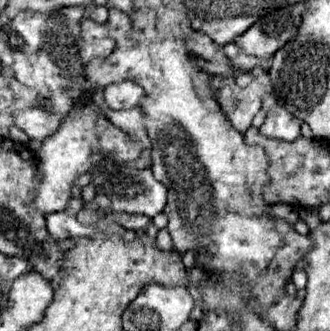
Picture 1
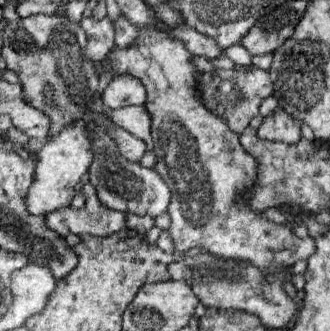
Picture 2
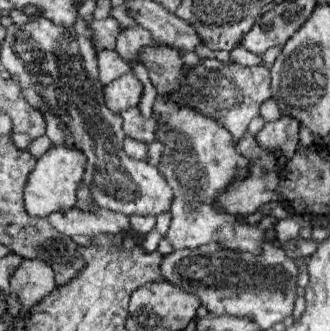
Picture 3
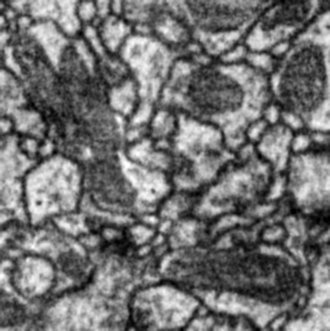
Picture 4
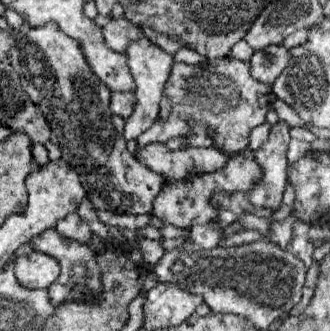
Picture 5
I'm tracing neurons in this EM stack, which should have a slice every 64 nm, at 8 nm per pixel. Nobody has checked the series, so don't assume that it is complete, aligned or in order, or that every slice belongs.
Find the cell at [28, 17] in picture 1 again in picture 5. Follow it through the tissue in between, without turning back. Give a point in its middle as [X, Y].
[54, 72]

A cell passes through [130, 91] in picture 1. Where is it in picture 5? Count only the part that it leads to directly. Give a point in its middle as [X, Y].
[123, 104]

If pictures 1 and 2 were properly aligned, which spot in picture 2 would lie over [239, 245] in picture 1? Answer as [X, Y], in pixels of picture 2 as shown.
[240, 246]

